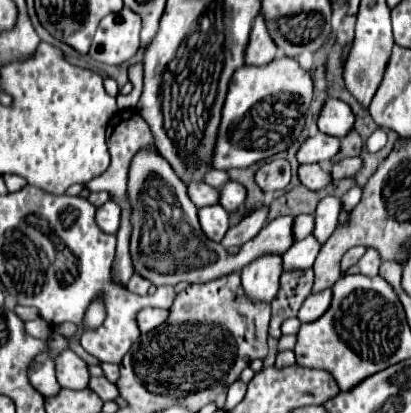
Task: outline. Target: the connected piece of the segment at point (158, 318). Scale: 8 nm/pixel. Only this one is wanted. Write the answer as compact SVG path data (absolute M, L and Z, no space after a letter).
M147 307L147 309L139 311L137 323L139 323L141 333L149 333L155 327L159 327L161 323L165 323L167 317L169 317L169 309L151 309L151 307Z

